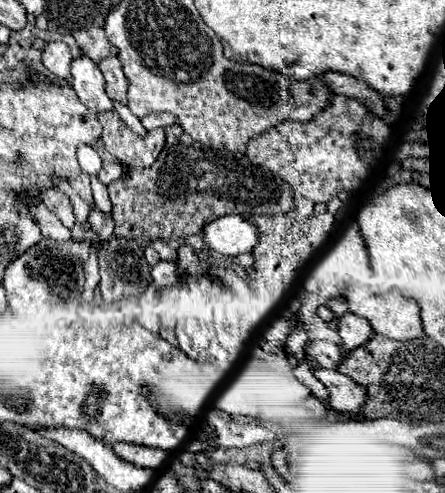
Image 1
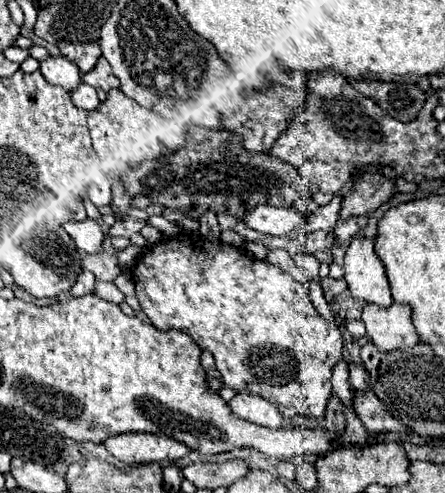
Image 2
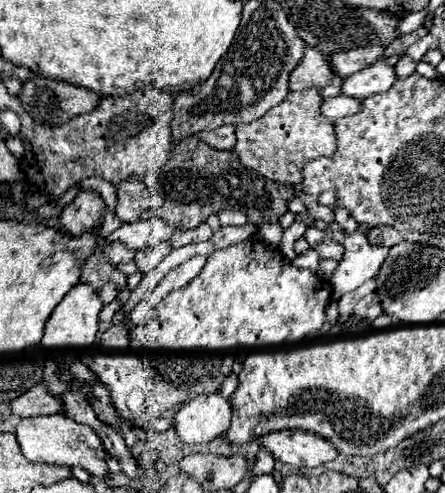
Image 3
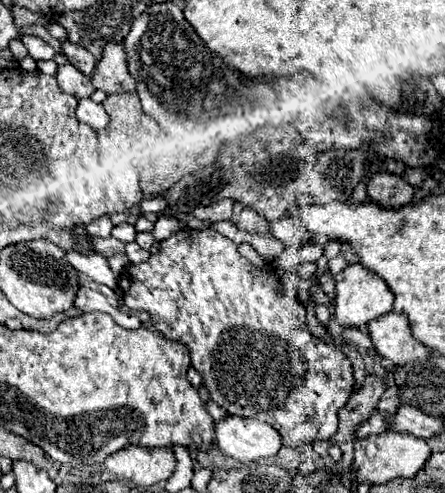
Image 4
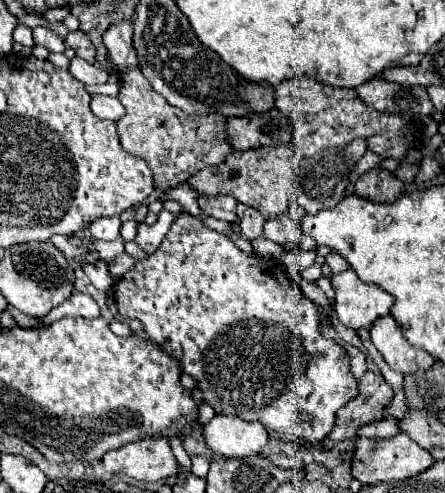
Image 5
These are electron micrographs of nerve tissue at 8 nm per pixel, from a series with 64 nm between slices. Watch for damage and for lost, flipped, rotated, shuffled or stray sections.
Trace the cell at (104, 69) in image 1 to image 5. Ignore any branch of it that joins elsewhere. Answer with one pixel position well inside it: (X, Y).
(120, 39)

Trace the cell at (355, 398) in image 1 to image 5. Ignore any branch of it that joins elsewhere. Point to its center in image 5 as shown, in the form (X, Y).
(426, 429)

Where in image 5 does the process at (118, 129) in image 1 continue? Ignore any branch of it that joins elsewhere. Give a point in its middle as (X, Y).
(176, 145)

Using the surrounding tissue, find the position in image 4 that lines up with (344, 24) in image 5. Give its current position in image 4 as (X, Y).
(341, 21)

